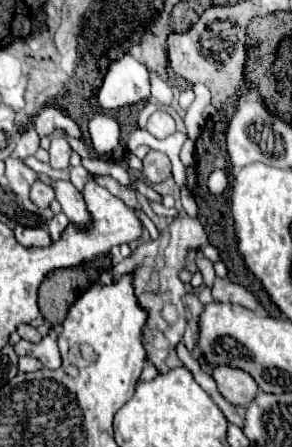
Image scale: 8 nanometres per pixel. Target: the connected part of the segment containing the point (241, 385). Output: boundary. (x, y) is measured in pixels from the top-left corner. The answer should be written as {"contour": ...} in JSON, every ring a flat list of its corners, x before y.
{"contour":[[229,365,213,369,213,379,217,381,221,395,233,405,249,405,259,393,259,387,249,373,243,373,241,369,231,369]]}

